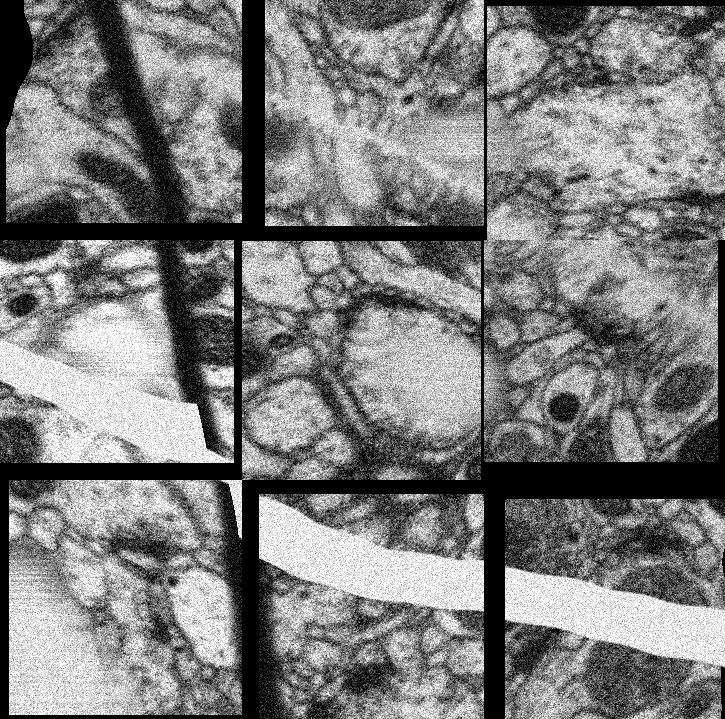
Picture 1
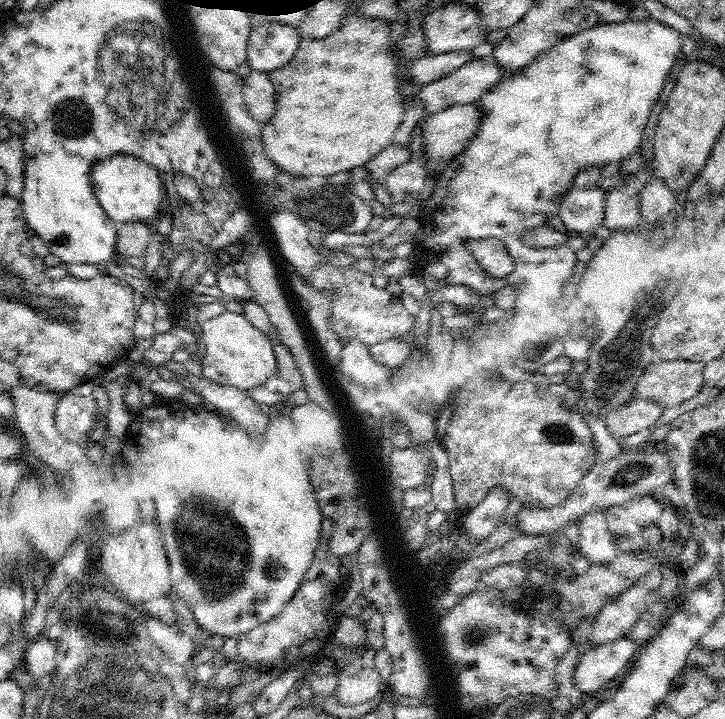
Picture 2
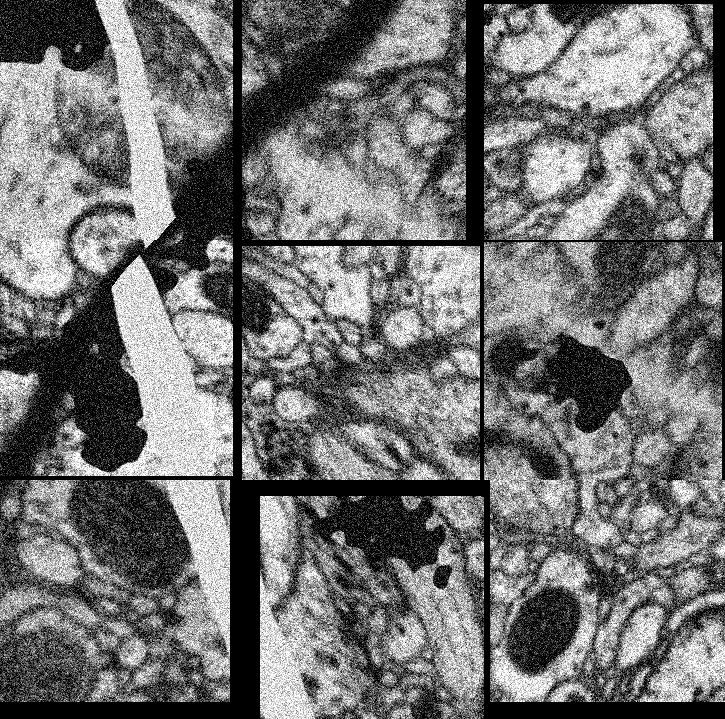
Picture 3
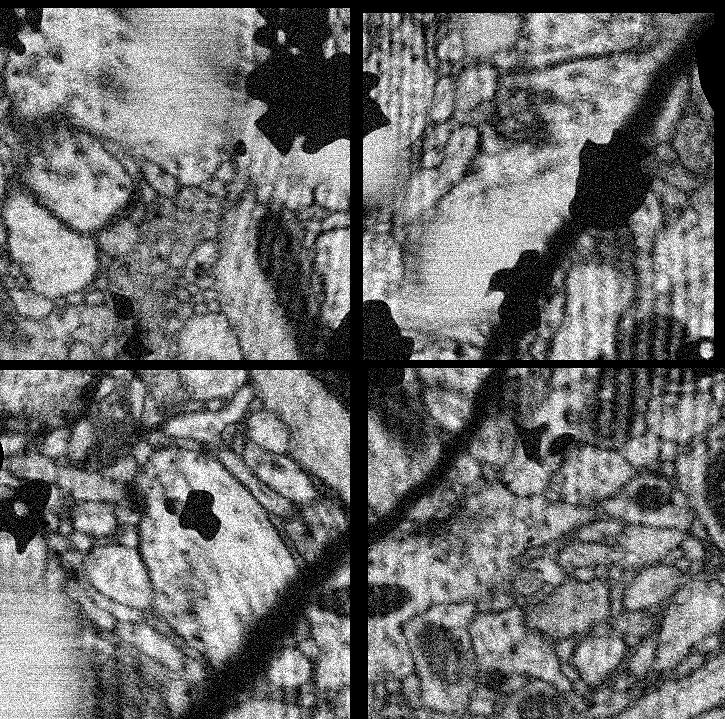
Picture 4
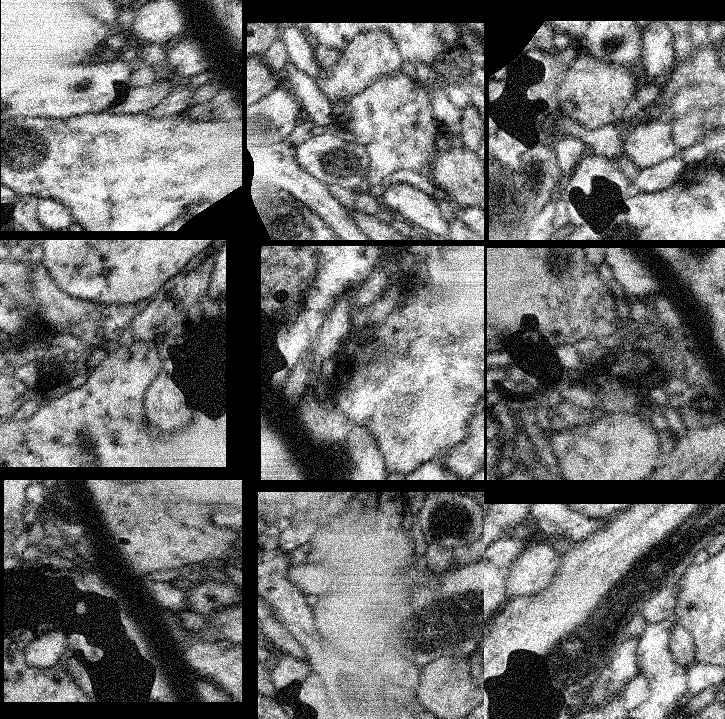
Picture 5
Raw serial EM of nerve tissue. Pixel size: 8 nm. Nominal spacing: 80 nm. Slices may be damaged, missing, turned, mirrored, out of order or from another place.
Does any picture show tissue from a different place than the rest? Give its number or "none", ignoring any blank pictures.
1

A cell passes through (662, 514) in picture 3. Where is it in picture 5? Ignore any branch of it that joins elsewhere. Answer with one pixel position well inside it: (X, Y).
(312, 697)

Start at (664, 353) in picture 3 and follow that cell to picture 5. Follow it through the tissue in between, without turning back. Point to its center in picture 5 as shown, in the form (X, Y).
(444, 689)

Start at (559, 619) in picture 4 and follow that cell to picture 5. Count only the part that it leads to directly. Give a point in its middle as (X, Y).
(466, 180)

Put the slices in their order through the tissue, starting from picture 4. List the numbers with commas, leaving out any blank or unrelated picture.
4, 5, 2, 3

